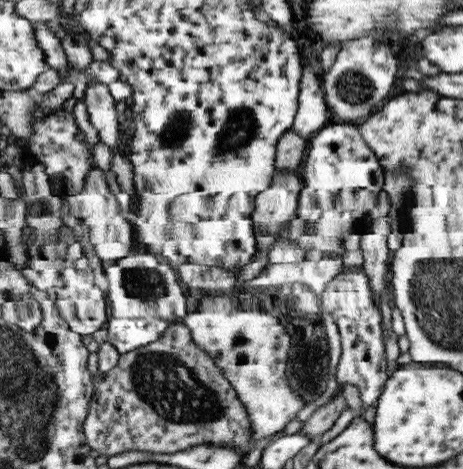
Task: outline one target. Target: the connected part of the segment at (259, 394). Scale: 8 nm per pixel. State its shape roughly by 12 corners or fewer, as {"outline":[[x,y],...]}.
{"outline":[[208,295],[185,323],[236,389],[251,447],[306,405],[268,311]]}

